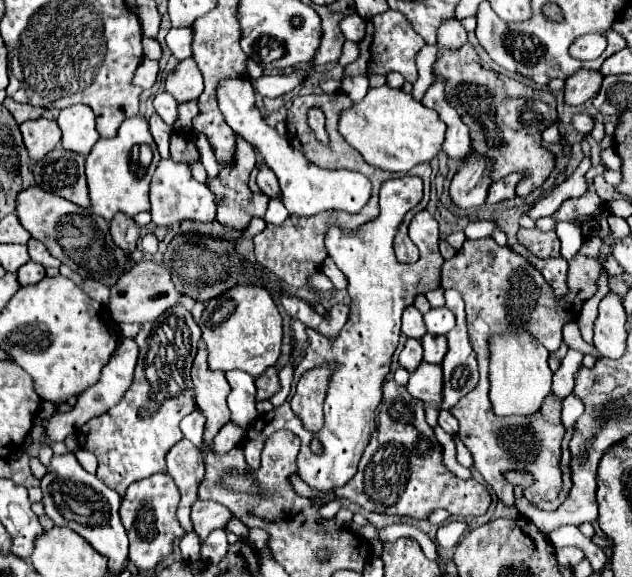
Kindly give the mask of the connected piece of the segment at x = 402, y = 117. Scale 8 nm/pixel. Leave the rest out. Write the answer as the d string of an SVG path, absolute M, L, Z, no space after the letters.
M384 85L370 89L360 103L354 103L344 111L338 129L366 163L390 173L408 173L420 163L430 163L442 151L446 123L434 109L424 107L412 95Z

